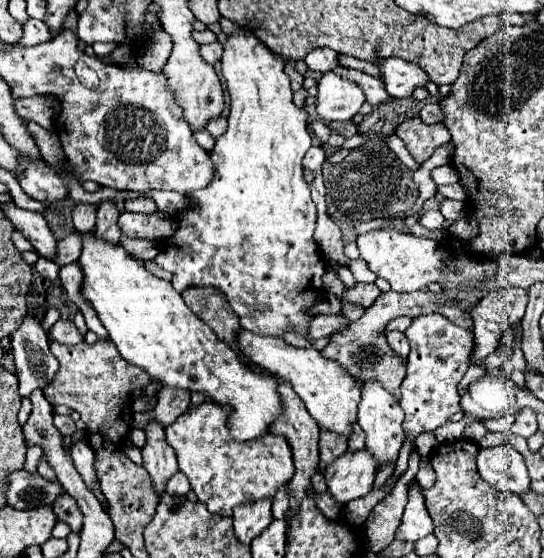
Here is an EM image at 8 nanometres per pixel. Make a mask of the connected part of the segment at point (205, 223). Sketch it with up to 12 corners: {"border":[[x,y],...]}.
{"border":[[222,45],[214,183],[154,259],[240,325],[306,337],[324,295],[284,61]]}

